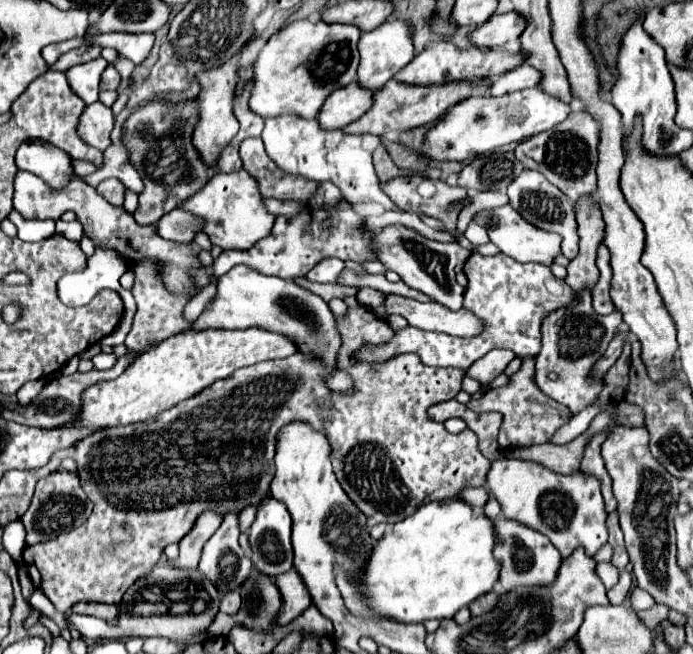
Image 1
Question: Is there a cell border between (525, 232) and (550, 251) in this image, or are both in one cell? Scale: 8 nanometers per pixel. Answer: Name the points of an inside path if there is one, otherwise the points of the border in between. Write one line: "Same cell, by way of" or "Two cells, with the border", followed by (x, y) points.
Same cell, by way of (544, 245)

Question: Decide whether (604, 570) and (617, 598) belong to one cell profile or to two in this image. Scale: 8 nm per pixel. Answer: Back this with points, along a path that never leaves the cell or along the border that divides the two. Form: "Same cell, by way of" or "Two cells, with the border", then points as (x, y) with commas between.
Two cells, with the border (608, 590), (612, 589), (619, 582), (619, 577), (621, 573)

